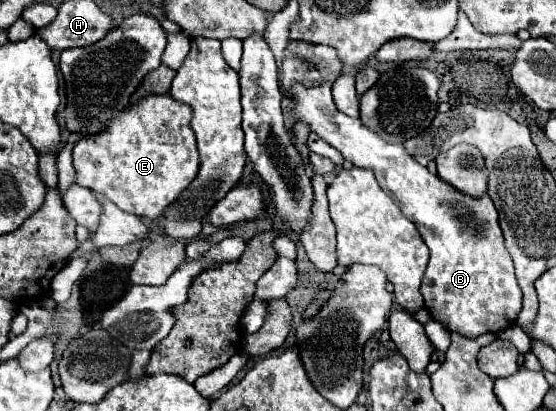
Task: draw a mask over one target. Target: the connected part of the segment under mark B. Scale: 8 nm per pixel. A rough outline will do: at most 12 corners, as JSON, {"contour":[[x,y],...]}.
{"contour":[[293,86],[297,120],[417,226],[421,294],[465,338],[501,332],[523,294],[487,194],[463,194]]}

